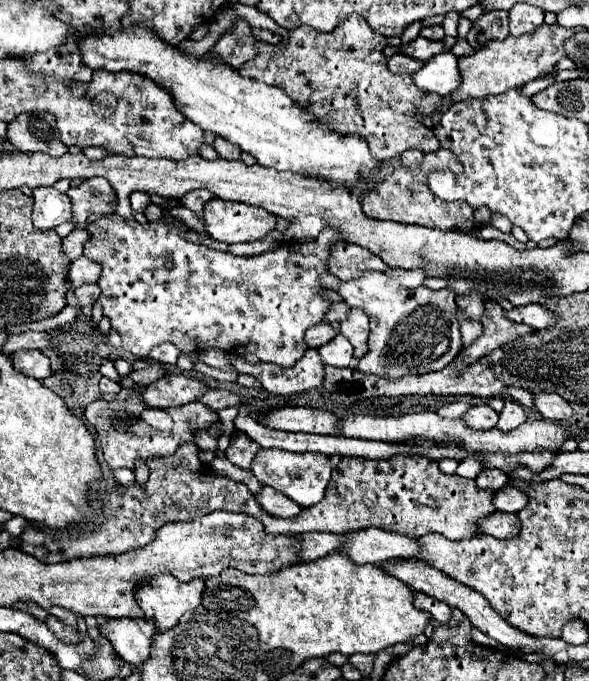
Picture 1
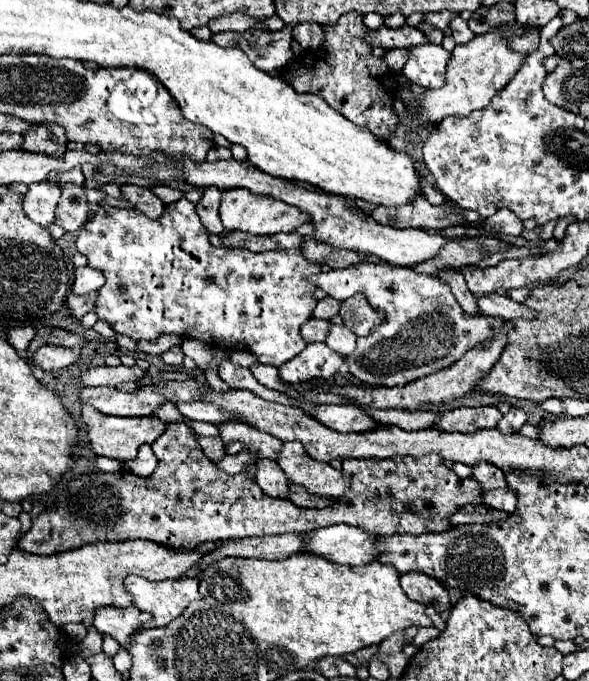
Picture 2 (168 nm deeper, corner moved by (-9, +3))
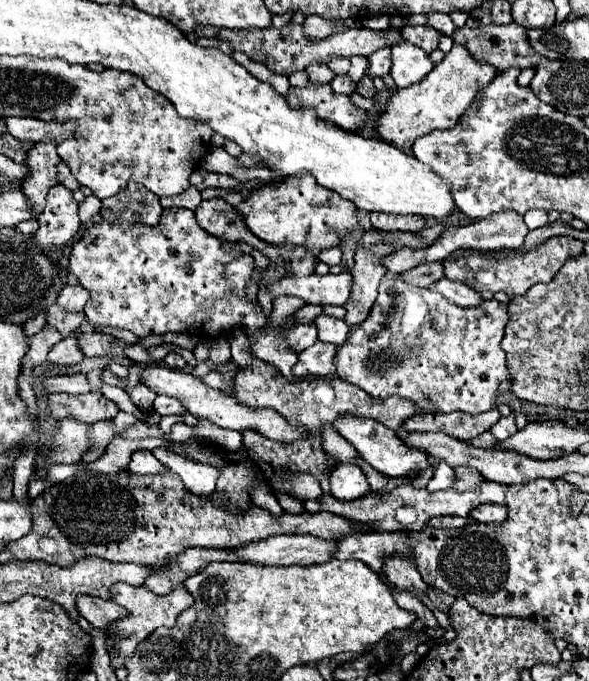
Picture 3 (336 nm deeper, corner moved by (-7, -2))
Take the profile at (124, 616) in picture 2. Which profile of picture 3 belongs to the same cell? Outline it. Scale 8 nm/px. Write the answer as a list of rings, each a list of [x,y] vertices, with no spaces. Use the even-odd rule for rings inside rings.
[[[82,595],[82,599],[78,599],[78,611],[88,623],[92,623],[92,627],[96,627],[100,631],[106,631],[106,627],[110,623],[126,617],[126,609],[120,607],[118,603],[94,599],[94,597],[86,597],[86,595]]]

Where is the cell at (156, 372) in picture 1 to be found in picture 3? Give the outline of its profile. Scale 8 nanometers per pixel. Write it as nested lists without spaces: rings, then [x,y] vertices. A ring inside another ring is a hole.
[[[84,373],[48,377],[44,381],[44,389],[48,393],[88,393],[88,391],[92,391],[88,377]]]

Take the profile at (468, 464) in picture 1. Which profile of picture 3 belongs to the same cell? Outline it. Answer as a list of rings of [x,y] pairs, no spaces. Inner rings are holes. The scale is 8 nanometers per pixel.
[[[440,461],[436,467],[434,477],[428,483],[428,491],[444,491],[444,489],[452,489],[456,483],[456,475],[454,475],[454,467],[450,467],[448,463]]]

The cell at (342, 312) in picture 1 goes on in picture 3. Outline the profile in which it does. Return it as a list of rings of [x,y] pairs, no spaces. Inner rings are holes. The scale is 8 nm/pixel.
[[[306,305],[300,311],[294,313],[298,323],[312,323],[318,315],[322,315],[322,307],[320,305]]]

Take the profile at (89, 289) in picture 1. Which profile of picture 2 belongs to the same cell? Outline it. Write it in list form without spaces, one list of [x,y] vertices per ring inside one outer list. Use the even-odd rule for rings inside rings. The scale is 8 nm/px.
[[[92,292],[92,294],[84,294],[84,296],[76,296],[76,294],[70,294],[70,296],[66,298],[66,306],[68,306],[68,310],[70,310],[72,318],[80,320],[80,318],[82,318],[86,312],[94,310],[94,304],[96,304],[96,296],[98,296],[98,292]]]

